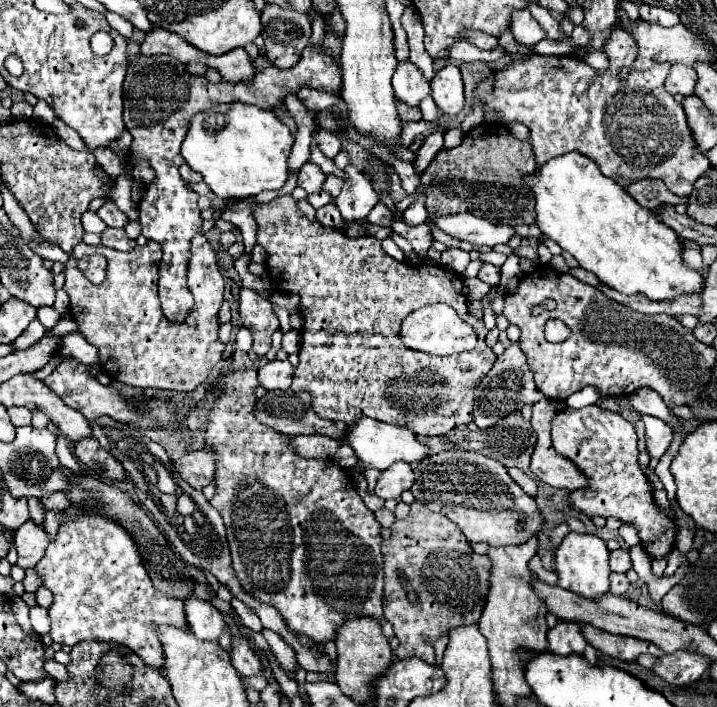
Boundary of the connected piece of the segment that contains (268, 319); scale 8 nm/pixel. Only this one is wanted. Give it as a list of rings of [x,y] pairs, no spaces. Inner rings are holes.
[[[241,288],[239,314],[245,328],[253,334],[253,352],[257,356],[265,356],[271,346],[271,334],[279,328],[279,320],[273,312],[269,300],[261,298],[255,290]]]

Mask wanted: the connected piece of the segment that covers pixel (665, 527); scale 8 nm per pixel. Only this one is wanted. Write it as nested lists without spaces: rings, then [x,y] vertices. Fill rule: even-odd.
[[[597,404],[579,410],[565,408],[563,412],[557,412],[551,422],[551,438],[555,450],[569,458],[587,478],[585,488],[569,494],[575,510],[587,516],[613,516],[623,524],[633,524],[649,558],[665,558],[675,548],[677,524],[655,502],[651,482],[639,468],[637,434],[629,420],[621,414],[603,410]]]

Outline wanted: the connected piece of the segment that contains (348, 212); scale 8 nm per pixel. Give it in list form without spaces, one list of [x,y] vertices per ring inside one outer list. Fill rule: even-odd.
[[[353,164],[345,168],[345,184],[341,194],[335,198],[335,204],[345,222],[365,220],[373,206],[377,204],[377,196],[373,196],[373,188],[369,188],[369,180],[365,180],[363,172],[359,172]]]

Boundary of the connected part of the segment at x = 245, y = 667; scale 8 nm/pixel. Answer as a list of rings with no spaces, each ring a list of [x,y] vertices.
[[[245,638],[241,640],[233,640],[233,650],[231,650],[231,662],[235,666],[235,670],[239,674],[245,676],[259,676],[261,674],[261,662],[259,658],[253,654],[251,646],[245,642]]]

